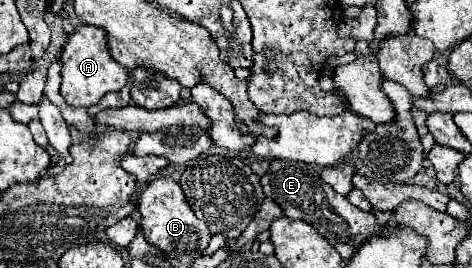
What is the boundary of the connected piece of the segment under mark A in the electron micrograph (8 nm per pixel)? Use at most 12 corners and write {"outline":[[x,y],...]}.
{"outline":[[82,24],[62,50],[60,92],[90,108],[126,84],[106,30]]}

